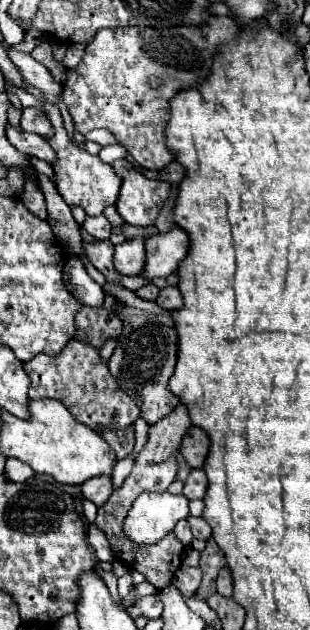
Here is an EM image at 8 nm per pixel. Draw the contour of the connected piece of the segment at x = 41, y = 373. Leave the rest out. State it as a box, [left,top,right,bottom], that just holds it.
[24,339,140,433]

